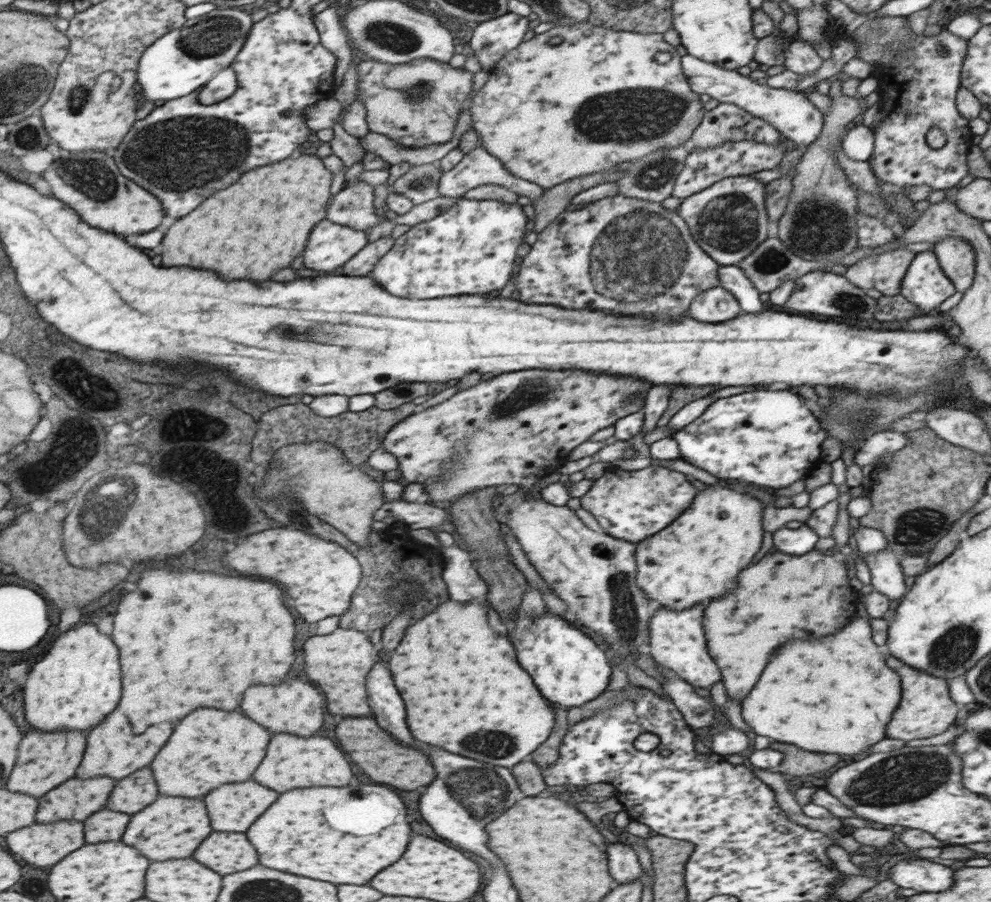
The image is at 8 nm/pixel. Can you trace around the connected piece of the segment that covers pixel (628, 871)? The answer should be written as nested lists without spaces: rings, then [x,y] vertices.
[[[623,840],[608,843],[607,850],[609,874],[618,884],[632,884],[640,880],[643,870],[630,844]]]

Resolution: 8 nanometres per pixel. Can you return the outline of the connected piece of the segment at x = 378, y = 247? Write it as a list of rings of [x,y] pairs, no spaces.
[[[391,235],[379,238],[376,242],[367,245],[354,255],[350,262],[344,264],[346,276],[366,276],[372,272],[378,261],[394,246],[395,238]]]

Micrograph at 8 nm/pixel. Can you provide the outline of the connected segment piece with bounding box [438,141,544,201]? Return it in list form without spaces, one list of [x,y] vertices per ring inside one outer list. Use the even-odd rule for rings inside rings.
[[[479,141],[477,145],[470,153],[466,153],[465,157],[452,170],[441,174],[438,183],[438,192],[441,196],[459,198],[465,192],[468,192],[468,190],[472,190],[483,184],[498,184],[498,186],[504,186],[504,188],[514,191],[518,197],[530,198],[531,201],[538,200],[544,195],[544,189],[533,182],[516,178],[506,170],[506,167],[498,158],[490,154],[484,146],[481,146]]]

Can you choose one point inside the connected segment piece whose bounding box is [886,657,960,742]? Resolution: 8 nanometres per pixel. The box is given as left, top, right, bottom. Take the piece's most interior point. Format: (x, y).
(927, 710)

